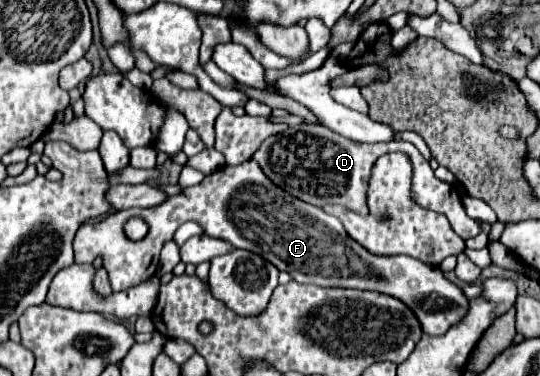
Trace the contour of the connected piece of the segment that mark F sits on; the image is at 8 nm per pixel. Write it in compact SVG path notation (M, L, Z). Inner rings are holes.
M253 159L237 167L225 165L213 175L207 175L199 185L181 189L179 195L167 197L157 207L113 211L97 223L81 225L73 243L75 263L91 263L99 257L109 273L111 289L129 289L155 275L163 245L171 241L175 231L187 221L201 225L203 233L209 237L219 237L237 249L259 253L279 271L289 273L297 283L367 289L397 297L413 309L421 321L423 333L433 337L439 337L449 327L461 323L469 311L465 293L451 283L439 267L429 267L409 255L371 255L345 233L337 217L331 217L323 209L299 201L273 185ZM131 217L141 217L149 225L149 233L141 241L131 241L123 231Z

